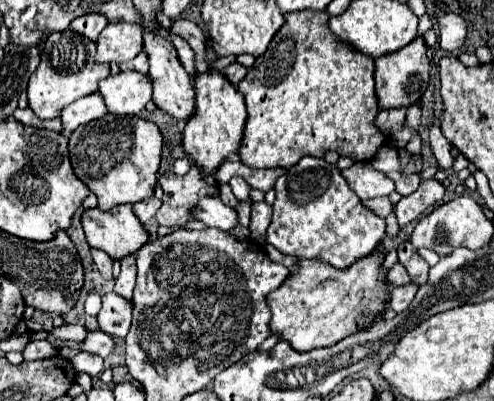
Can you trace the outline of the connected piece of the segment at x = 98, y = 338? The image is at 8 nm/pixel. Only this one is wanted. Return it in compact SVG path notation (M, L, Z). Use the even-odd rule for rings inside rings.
M87 330L87 338L79 344L79 348L75 350L63 350L61 356L63 358L71 358L77 352L89 352L89 354L97 354L97 356L107 356L113 352L113 340L111 336L103 334L101 330Z

